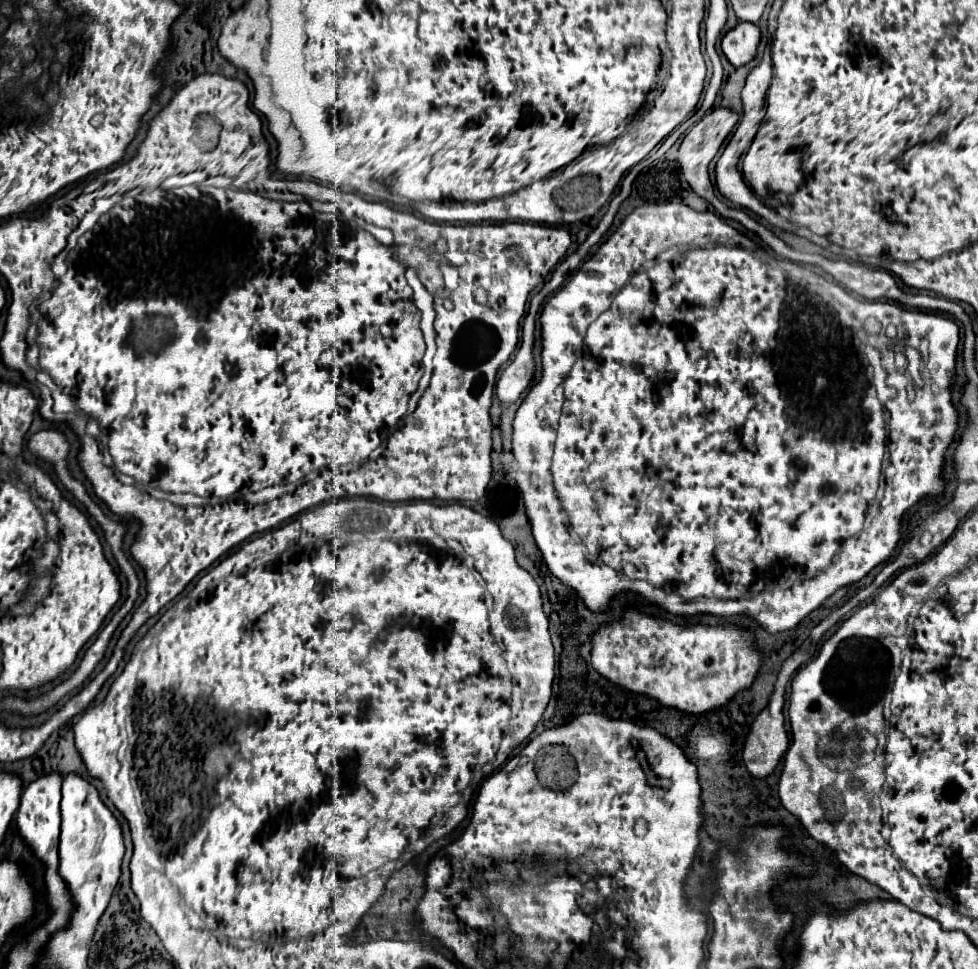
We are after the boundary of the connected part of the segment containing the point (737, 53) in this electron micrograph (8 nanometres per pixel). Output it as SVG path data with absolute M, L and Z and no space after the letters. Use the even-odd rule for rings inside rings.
M738 24L722 38L722 52L728 62L738 68L748 64L756 56L756 48L760 42L760 30L756 24Z

